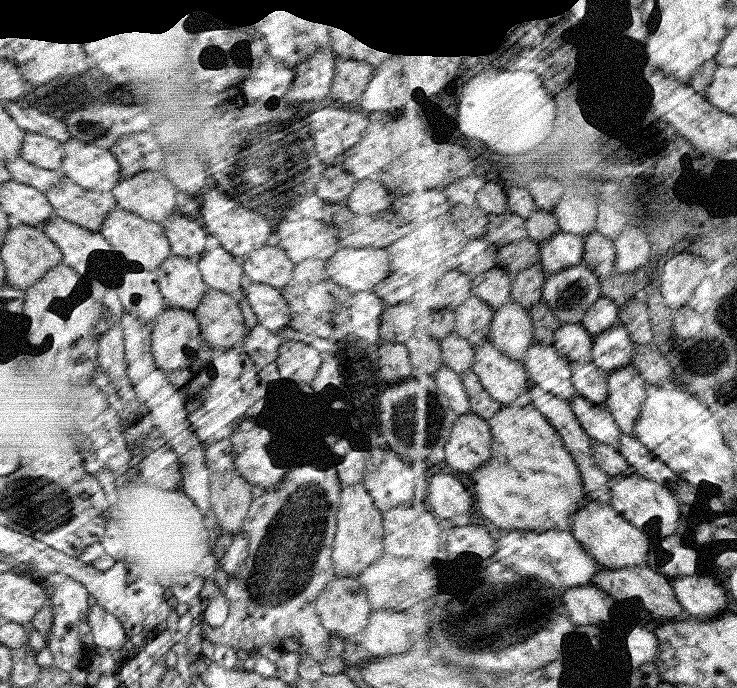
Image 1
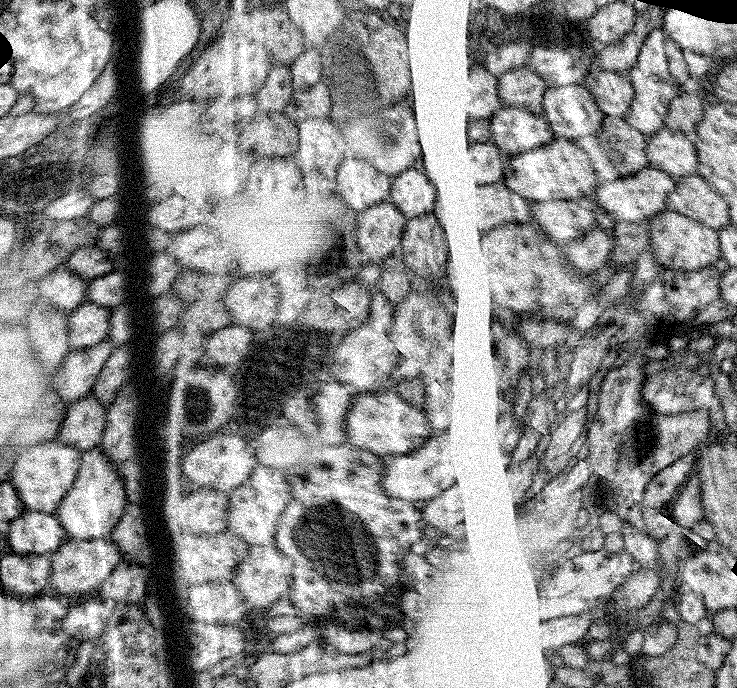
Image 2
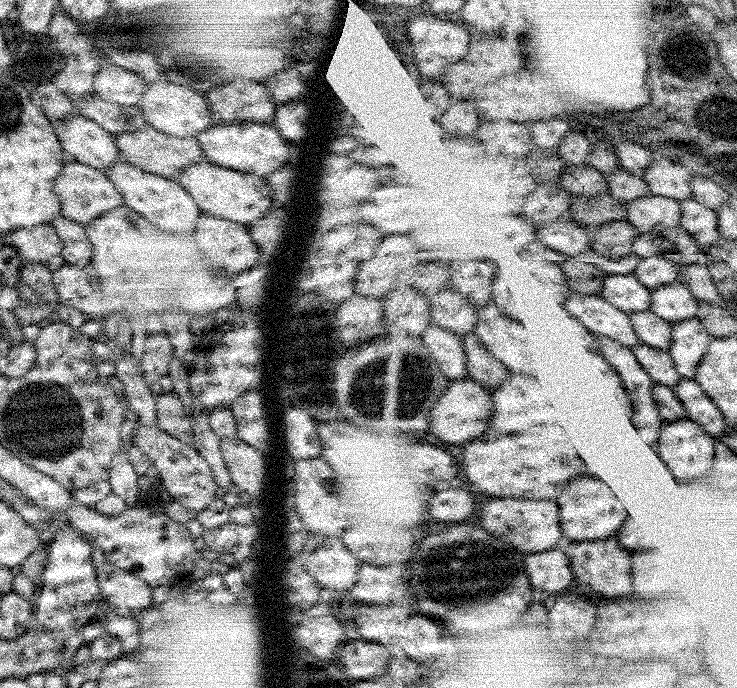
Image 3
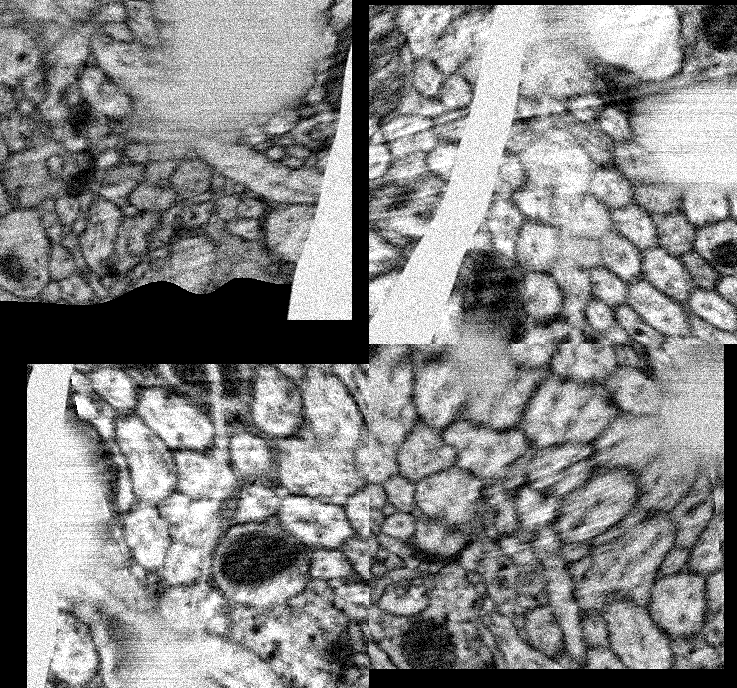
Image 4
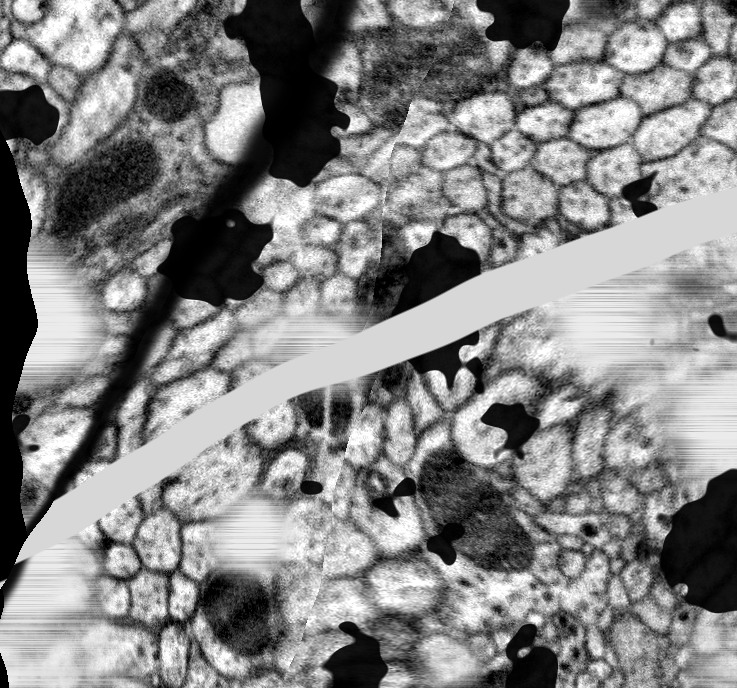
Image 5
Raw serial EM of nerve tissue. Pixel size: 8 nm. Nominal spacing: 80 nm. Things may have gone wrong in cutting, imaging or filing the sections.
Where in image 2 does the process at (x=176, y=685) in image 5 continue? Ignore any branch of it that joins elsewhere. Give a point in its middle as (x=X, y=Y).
(x=86, y=621)

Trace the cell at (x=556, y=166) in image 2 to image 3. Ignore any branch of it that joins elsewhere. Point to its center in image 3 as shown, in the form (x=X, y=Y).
(x=229, y=195)

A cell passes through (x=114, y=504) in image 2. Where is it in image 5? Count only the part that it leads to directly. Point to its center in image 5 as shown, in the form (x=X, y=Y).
(x=158, y=544)

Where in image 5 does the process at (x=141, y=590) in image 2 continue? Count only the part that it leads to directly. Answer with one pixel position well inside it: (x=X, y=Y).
(x=182, y=597)

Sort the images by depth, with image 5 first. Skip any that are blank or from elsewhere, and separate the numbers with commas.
5, 3, 1, 4, 2

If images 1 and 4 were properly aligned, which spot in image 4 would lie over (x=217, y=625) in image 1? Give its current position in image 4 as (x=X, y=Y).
(x=278, y=134)

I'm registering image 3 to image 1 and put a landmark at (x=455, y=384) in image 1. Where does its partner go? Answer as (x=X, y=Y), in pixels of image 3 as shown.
(x=445, y=340)

